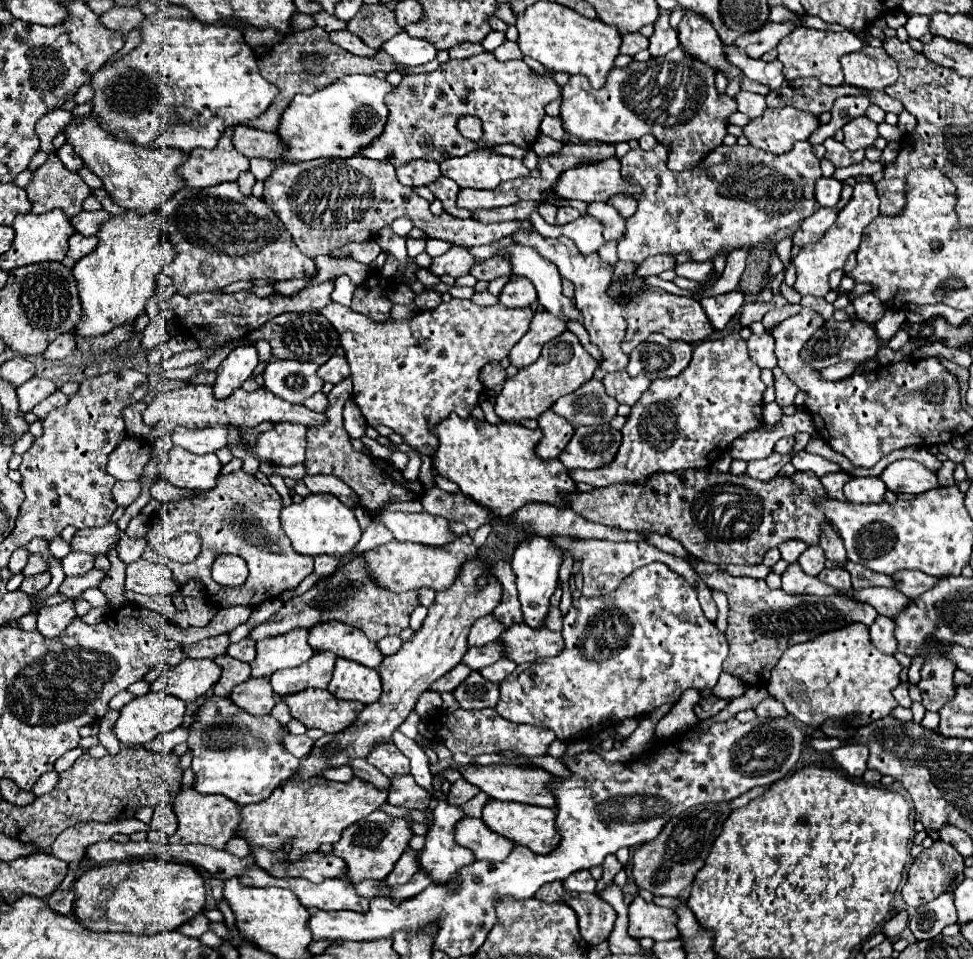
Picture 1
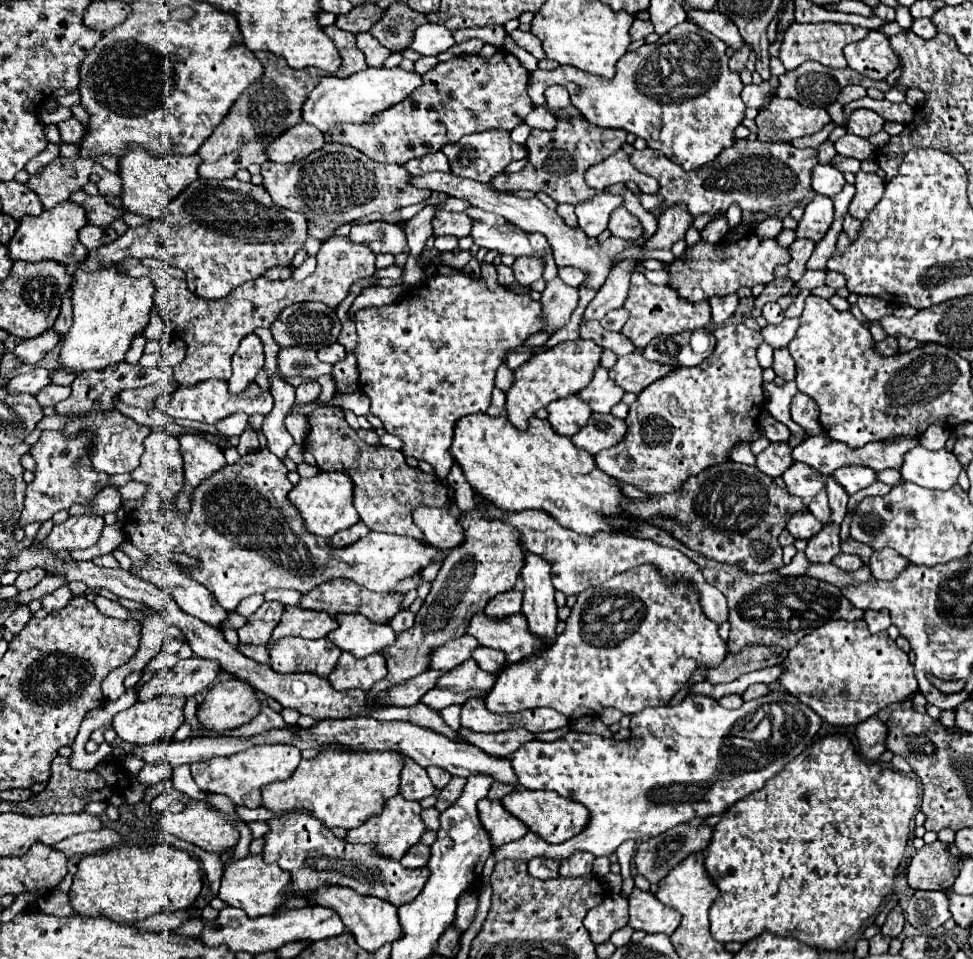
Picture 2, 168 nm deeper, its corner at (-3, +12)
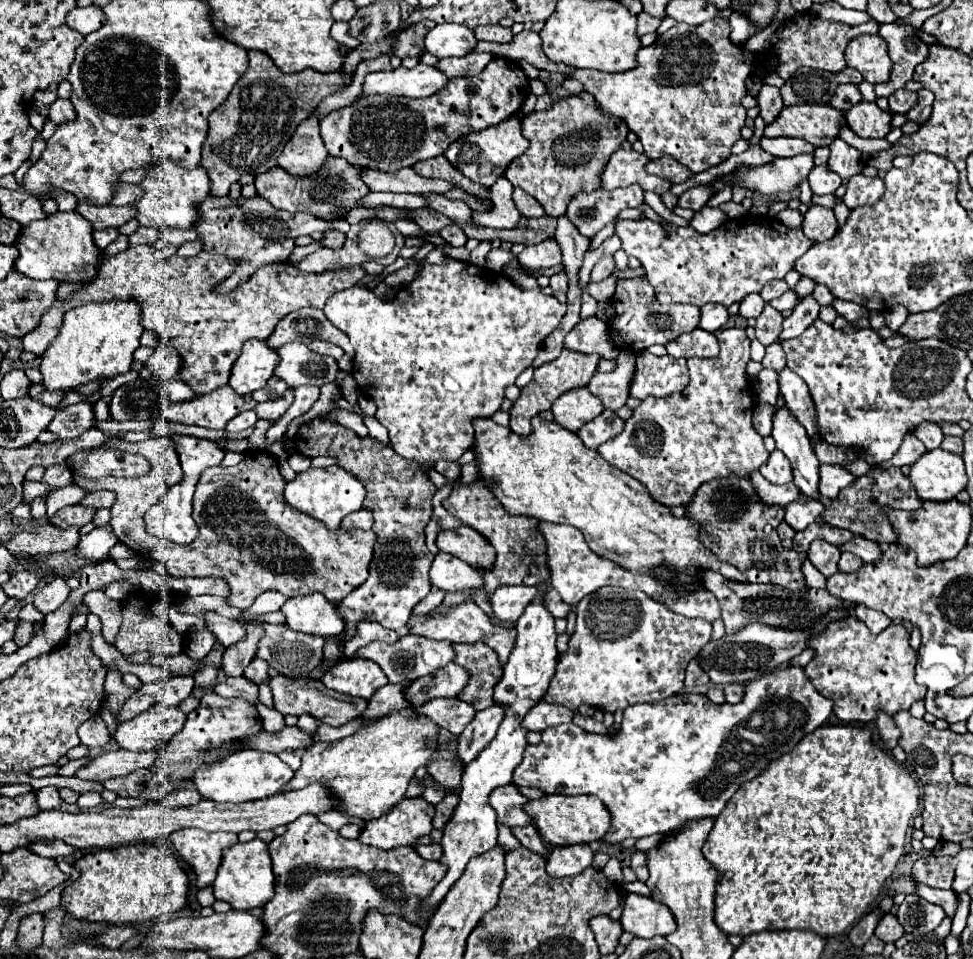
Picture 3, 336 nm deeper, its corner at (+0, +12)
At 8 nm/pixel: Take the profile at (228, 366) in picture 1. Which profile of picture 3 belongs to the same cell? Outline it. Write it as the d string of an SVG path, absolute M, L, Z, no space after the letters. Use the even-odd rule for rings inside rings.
M250 339L248 343L244 343L244 349L240 353L240 357L236 359L234 367L232 367L232 375L230 375L230 387L238 393L238 395L248 395L256 389L262 389L266 385L266 381L274 375L274 367L278 365L278 355L274 349L270 349L264 341L256 341Z

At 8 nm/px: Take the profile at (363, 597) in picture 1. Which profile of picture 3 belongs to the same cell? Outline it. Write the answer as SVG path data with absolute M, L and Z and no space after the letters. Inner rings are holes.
M250 623L246 627L246 637L244 641L238 641L236 645L230 645L224 653L222 659L222 671L230 677L238 677L244 673L248 661L252 661L252 657L256 655L258 649L258 641L264 635L264 627L258 623Z

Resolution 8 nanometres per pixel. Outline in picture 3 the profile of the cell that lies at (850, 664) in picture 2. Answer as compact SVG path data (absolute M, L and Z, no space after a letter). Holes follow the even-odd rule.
M848 615L840 621L830 621L824 633L808 639L814 657L804 667L804 673L820 695L834 701L834 715L840 721L868 723L876 717L876 711L892 715L910 709L910 705L926 693L926 689L914 681L916 651L908 641L910 635L902 625L890 625L874 635L860 619Z

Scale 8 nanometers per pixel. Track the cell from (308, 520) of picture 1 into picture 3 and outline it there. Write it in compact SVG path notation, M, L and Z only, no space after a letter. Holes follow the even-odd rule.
M332 465L326 469L308 469L304 473L298 473L290 483L286 483L286 491L284 491L286 501L294 509L322 521L326 529L338 529L340 521L346 515L360 511L364 495L366 495L364 485L352 473L344 471L338 465Z

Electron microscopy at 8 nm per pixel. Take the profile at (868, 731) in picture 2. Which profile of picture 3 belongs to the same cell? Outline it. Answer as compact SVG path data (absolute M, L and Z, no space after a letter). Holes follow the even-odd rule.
M876 713L876 719L874 719L874 725L878 729L878 735L884 743L886 749L894 749L898 739L900 739L900 729L894 725L892 717L886 715L886 713Z

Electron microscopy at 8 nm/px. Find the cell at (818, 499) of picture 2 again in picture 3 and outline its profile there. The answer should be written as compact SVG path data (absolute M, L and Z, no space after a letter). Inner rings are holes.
M780 407L774 417L772 437L776 441L776 449L780 449L788 457L792 465L794 483L798 485L802 495L820 499L820 491L818 491L820 461L814 455L812 441L806 429L800 423L796 423L796 419L790 415L786 407Z

